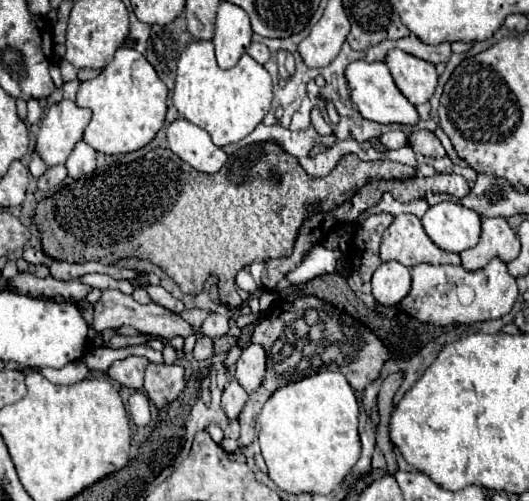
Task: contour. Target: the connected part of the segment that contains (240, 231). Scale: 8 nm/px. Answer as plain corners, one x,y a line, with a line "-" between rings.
273,142
251,144
233,152
227,160
227,168
207,176
195,172
169,148
149,150
145,156
117,168
97,172
89,178
75,180
63,186
53,196
41,200
35,210
35,224
41,228
41,244
45,254
65,262
89,262
101,260
113,264
123,258
149,260
167,272
185,294
199,294
209,276
219,280
219,298
229,308
239,308
241,298
235,290
235,274
257,262
269,258
289,256
297,238
297,230
305,220
307,206
311,210
333,210
349,200
361,186
371,180
405,180
413,178
415,170
391,160
363,162
355,154
343,156
335,170
327,178
311,178
299,166
297,158
283,152

